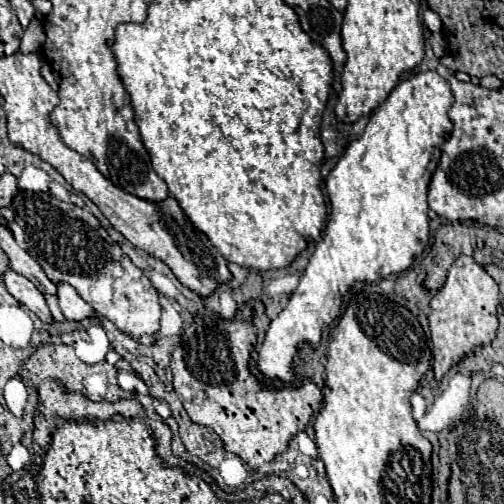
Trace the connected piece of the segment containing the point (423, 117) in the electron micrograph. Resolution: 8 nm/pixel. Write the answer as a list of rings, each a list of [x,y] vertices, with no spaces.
[[[416,72],[404,76],[390,96],[372,112],[366,130],[356,138],[338,160],[334,170],[326,178],[326,194],[330,200],[330,220],[326,224],[322,242],[304,270],[298,288],[292,292],[288,306],[270,322],[266,340],[258,350],[258,368],[268,378],[280,378],[284,382],[294,380],[292,362],[300,342],[316,348],[320,344],[322,332],[340,316],[342,296],[356,280],[378,280],[396,274],[412,264],[420,256],[430,240],[428,230],[428,204],[426,190],[432,172],[440,162],[440,146],[448,140],[452,132],[452,120],[448,116],[454,96],[450,84],[438,76],[438,72]]]

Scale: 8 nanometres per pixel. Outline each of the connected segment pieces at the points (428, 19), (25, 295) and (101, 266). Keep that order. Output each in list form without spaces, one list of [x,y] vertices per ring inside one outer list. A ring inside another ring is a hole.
[[[429,8],[422,9],[421,10],[421,16],[423,23],[425,26],[433,33],[439,33],[442,32],[442,22],[440,20],[440,17],[430,10]]]
[[[8,268],[4,272],[4,284],[8,288],[8,292],[24,306],[28,306],[32,312],[36,312],[36,316],[42,320],[42,322],[50,322],[52,316],[50,316],[50,310],[46,306],[46,300],[44,300],[44,294],[24,276],[16,274],[12,268]]]
[[[20,190],[14,196],[10,208],[16,214],[16,222],[24,228],[28,254],[42,266],[52,282],[68,282],[100,316],[134,340],[140,340],[144,334],[154,336],[160,330],[156,288],[144,272],[124,256],[122,248],[90,212],[72,202],[62,202],[52,194],[26,190]]]

